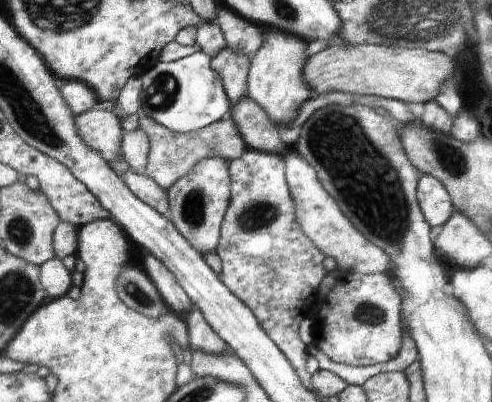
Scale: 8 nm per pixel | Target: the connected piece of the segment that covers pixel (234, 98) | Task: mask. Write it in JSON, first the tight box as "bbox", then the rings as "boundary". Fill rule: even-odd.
{"bbox":[210,47,250,108],"boundary":[[[225,47],[211,58],[210,65],[221,79],[227,100],[233,108],[240,98],[247,95],[250,60],[244,56],[235,56]]]}

